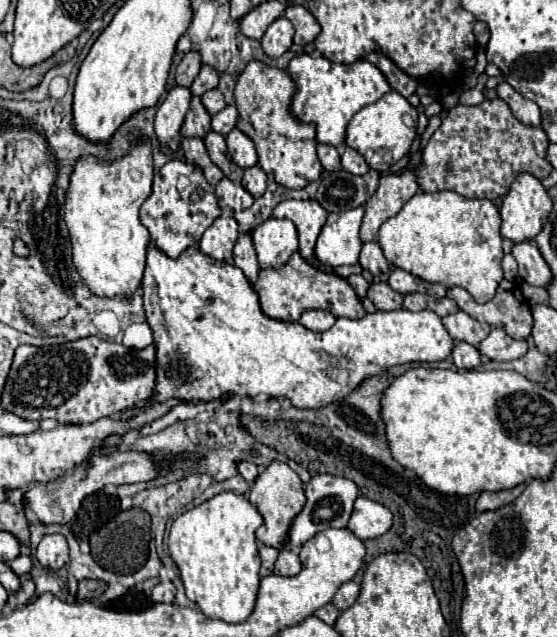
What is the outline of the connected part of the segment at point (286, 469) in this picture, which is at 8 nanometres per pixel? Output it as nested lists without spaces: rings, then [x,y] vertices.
[[[272,460],[272,462],[256,476],[248,500],[256,506],[256,510],[258,510],[260,516],[264,518],[264,524],[256,530],[256,538],[262,540],[266,546],[282,548],[292,518],[294,518],[294,516],[302,510],[302,506],[304,506],[304,488],[302,488],[302,482],[300,482],[298,474],[296,474],[288,464],[278,462],[278,460]]]

